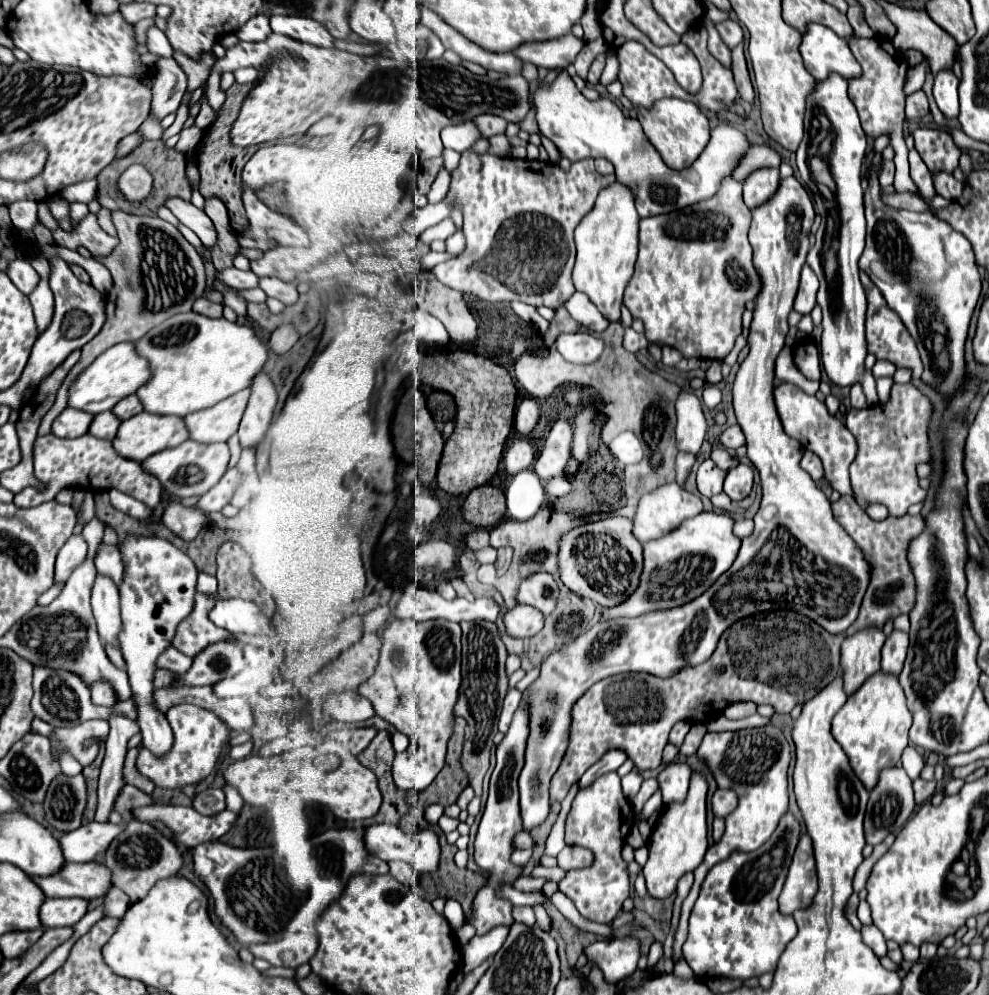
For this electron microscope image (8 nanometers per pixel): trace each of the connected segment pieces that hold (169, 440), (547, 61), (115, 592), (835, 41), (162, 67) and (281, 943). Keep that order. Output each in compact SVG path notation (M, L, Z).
M141 412L123 422L113 446L123 458L145 460L159 450L175 448L187 440L187 426L179 416Z
M565 34L551 42L523 44L513 54L519 56L523 62L531 62L539 68L565 70L569 64L573 64L573 60L577 58L577 54L581 52L583 46L585 46L585 40L581 40L573 34Z
M97 574L91 594L91 606L97 620L97 630L103 642L119 644L117 634L121 630L121 616L119 616L119 588L113 578L105 574Z
M807 24L799 52L807 72L811 72L815 80L825 80L831 72L837 72L843 78L855 78L861 72L861 66L851 54L847 40L839 38L823 24Z
M161 58L153 66L155 86L151 88L151 110L149 116L165 118L169 112L175 112L181 104L181 98L187 90L187 76L173 58Z
M289 934L275 942L255 944L251 946L251 952L255 958L267 960L271 966L287 966L287 968L299 968L301 964L307 964L315 950L317 950L317 936L315 934Z

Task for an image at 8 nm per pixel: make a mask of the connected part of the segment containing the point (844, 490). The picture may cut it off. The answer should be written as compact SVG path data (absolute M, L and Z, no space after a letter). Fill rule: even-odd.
M779 384L775 388L775 404L777 404L777 412L781 416L783 428L791 438L797 438L799 444L803 444L807 450L813 450L825 468L825 480L841 494L851 494L851 486L849 486L849 464L855 460L857 454L857 442L855 436L849 434L847 426L837 420L833 414L829 414L827 406L823 400L819 400L817 396L807 396L801 388L797 388L795 384Z

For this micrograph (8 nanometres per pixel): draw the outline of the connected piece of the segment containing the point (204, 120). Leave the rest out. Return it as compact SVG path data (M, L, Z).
M206 94L202 95L200 101L200 111L196 116L195 125L204 130L215 119L215 111L209 105Z

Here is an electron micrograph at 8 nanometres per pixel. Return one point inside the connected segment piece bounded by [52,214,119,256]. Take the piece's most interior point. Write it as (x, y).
(88, 234)

